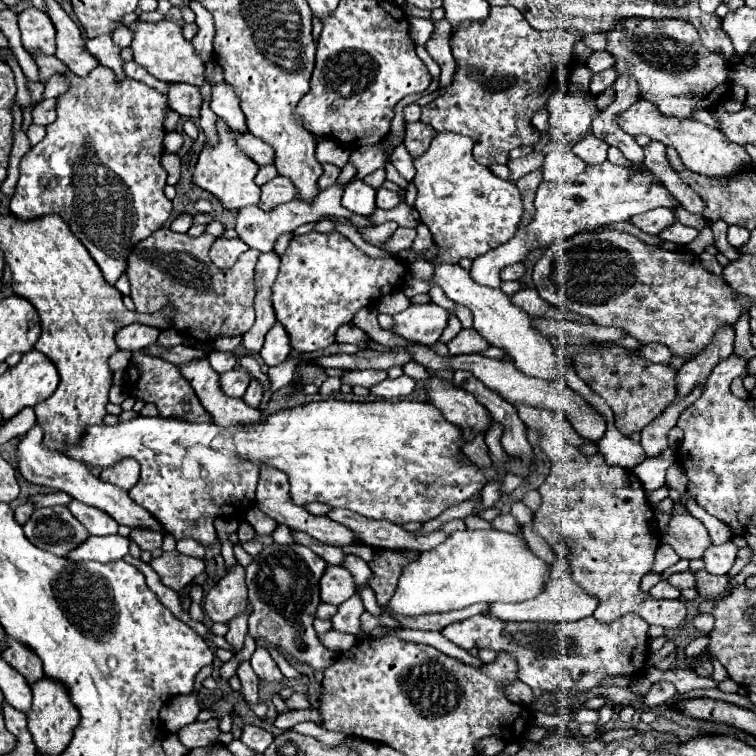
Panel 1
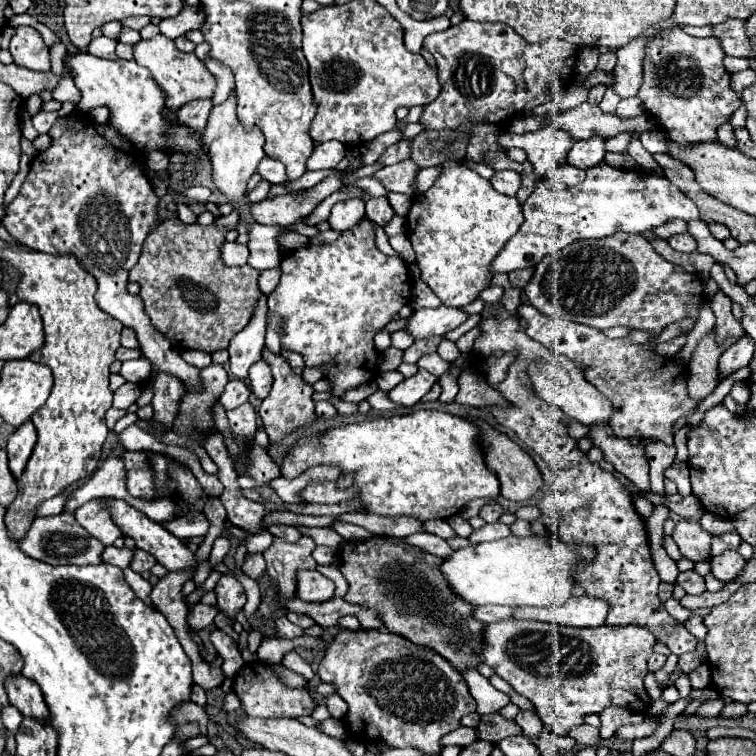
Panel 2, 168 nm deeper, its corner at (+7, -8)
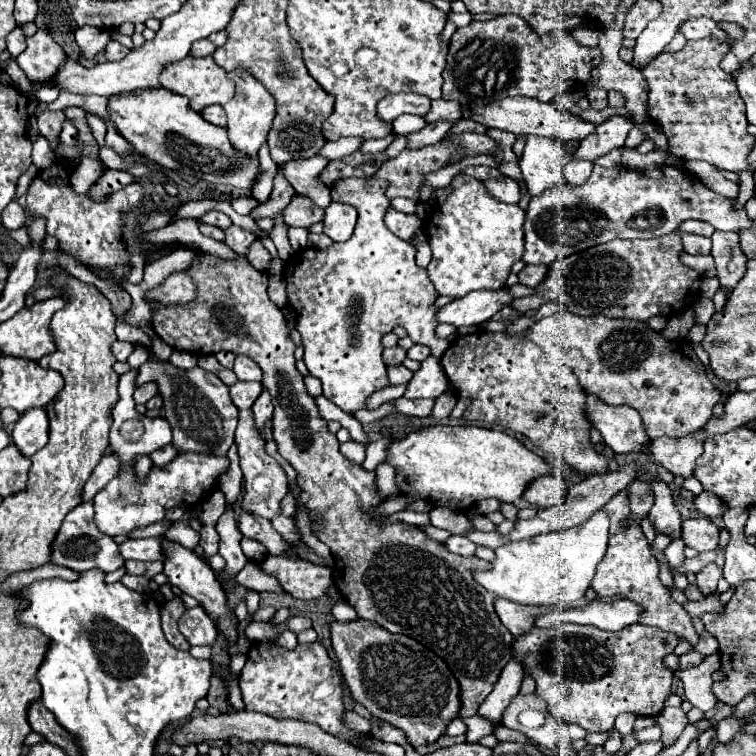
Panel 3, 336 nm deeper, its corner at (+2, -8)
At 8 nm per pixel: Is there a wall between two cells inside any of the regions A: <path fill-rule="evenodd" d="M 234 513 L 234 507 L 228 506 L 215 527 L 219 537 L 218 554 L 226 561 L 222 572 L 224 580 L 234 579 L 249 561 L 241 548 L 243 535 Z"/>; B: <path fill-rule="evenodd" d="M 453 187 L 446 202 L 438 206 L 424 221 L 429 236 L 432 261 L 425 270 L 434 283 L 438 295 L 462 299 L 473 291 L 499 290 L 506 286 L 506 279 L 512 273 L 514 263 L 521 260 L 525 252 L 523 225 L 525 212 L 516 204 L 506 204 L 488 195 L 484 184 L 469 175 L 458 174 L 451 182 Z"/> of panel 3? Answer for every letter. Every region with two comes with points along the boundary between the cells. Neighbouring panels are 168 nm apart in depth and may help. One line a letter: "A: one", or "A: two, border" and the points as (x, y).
A: one
B: one

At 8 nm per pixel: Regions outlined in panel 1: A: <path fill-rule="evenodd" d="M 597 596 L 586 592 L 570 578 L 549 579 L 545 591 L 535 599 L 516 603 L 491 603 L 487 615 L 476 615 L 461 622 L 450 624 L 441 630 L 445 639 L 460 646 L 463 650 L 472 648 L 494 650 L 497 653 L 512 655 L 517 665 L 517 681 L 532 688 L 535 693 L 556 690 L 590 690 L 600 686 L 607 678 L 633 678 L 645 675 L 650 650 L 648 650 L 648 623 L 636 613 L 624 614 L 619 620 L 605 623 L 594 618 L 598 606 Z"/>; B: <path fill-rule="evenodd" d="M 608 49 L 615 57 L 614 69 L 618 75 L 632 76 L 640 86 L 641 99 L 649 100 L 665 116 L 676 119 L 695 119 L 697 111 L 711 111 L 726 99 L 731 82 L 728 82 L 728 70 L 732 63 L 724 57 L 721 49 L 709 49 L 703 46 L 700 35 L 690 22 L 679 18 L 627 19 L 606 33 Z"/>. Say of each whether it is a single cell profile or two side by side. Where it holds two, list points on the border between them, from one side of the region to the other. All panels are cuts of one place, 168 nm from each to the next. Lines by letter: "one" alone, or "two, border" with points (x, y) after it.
A: two, border (488, 614), (508, 621), (573, 621), (593, 615)
B: one

